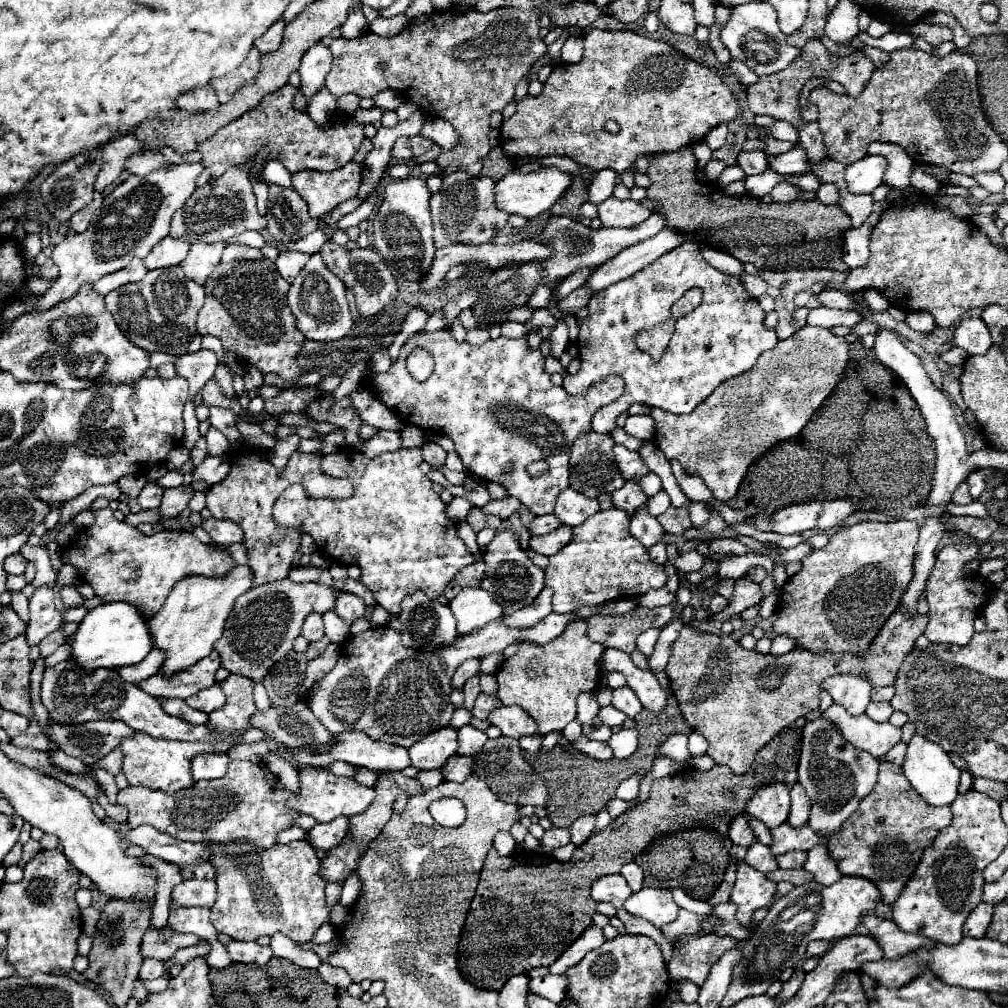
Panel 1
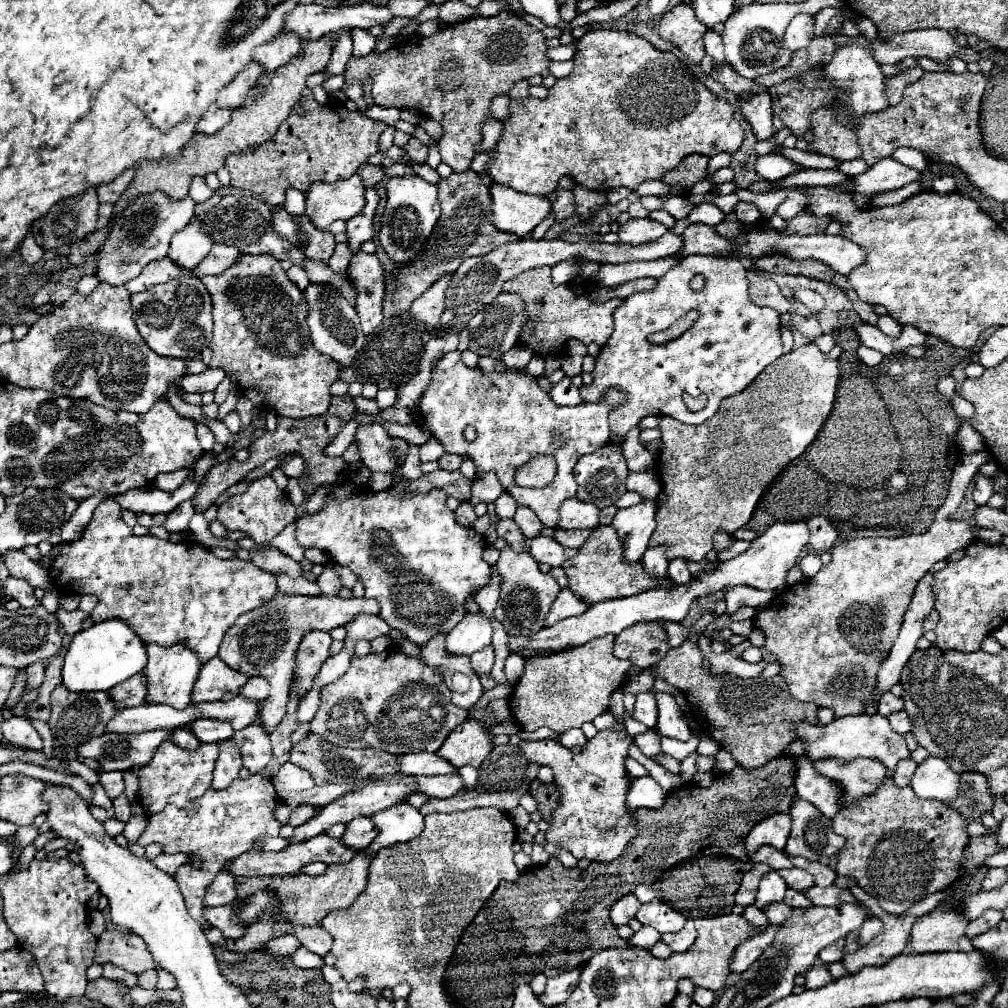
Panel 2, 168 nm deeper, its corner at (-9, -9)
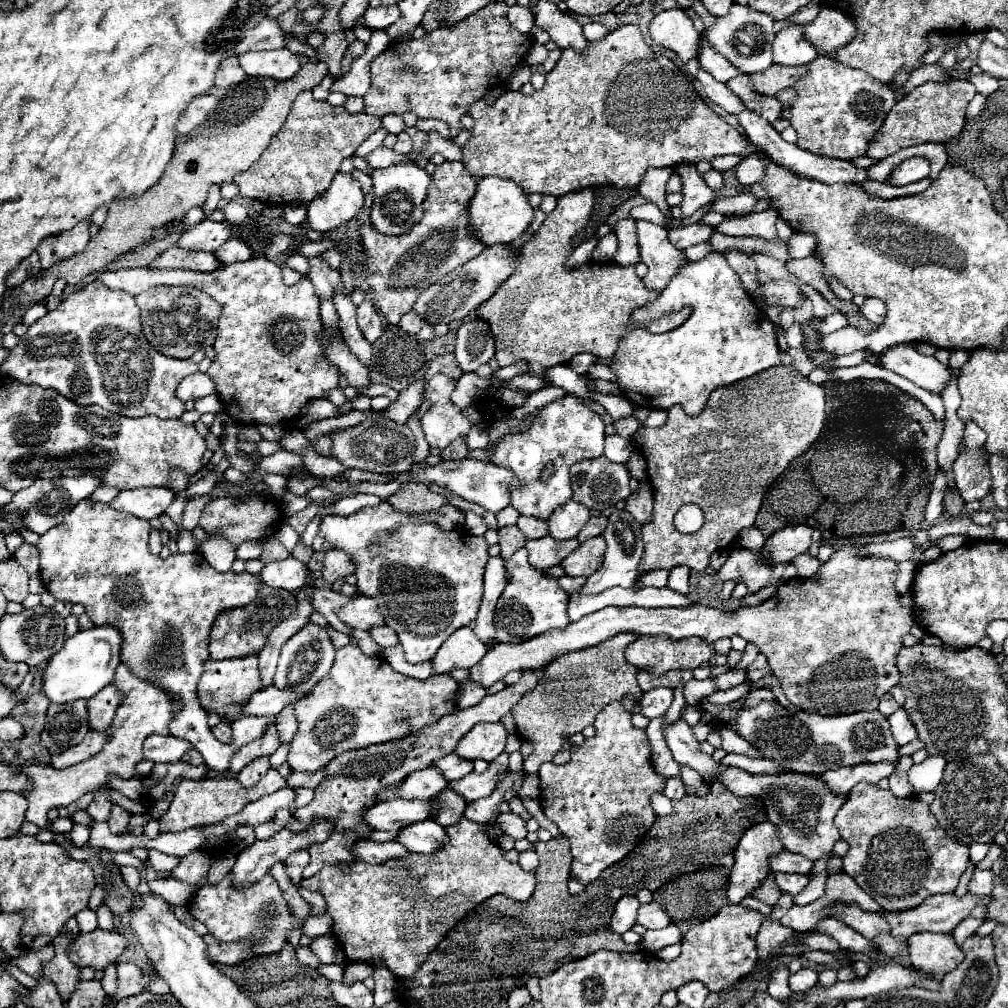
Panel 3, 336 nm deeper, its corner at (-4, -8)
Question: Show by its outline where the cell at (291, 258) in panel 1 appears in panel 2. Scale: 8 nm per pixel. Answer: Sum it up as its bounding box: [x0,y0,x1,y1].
[286,267,310,291]

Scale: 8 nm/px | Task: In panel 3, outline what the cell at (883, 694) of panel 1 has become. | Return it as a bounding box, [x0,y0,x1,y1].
[877,694,899,716]

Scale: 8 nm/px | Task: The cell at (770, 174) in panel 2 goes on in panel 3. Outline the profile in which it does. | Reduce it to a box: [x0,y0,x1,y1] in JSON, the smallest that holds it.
[735,154,765,186]

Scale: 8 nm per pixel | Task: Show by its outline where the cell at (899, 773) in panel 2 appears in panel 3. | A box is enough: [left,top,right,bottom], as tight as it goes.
[889,756,913,796]

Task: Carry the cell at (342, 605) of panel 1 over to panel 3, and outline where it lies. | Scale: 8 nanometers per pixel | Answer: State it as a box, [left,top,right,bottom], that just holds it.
[367,626,399,648]

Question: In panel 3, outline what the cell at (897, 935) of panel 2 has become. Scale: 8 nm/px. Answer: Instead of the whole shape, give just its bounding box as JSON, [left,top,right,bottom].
[883,894,991,938]

